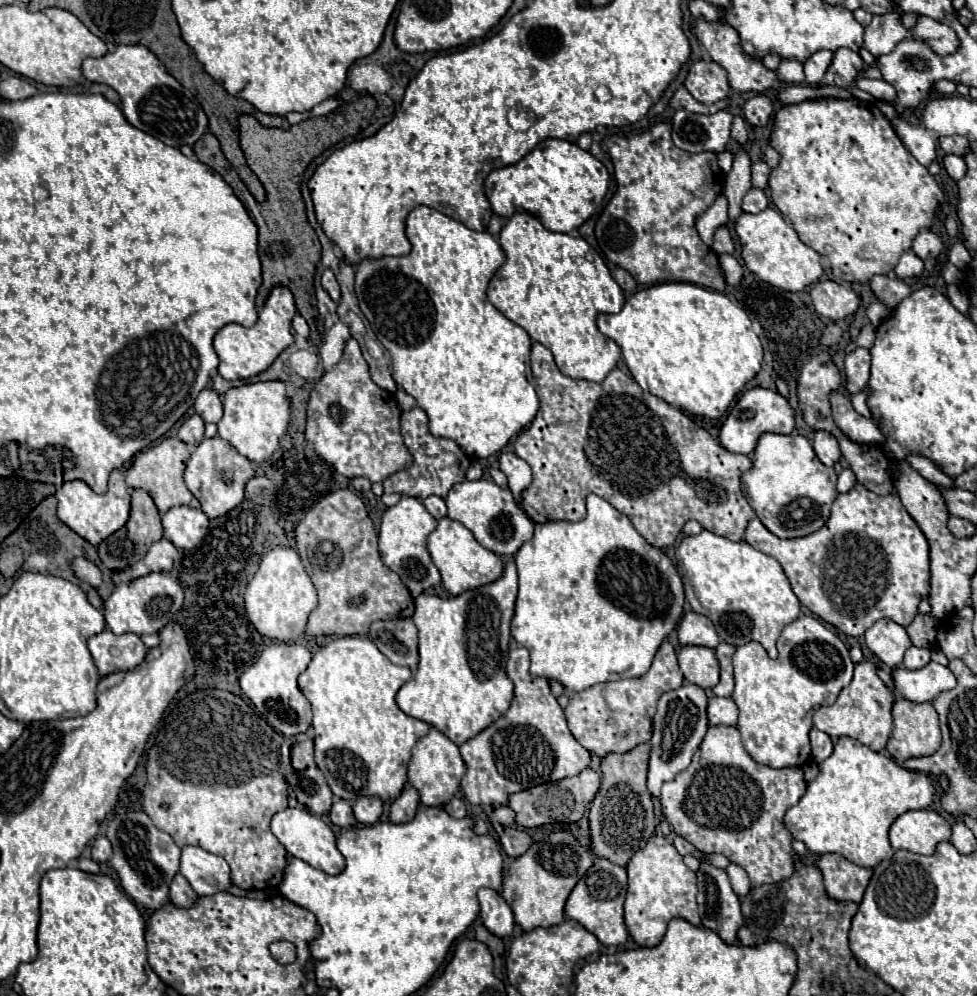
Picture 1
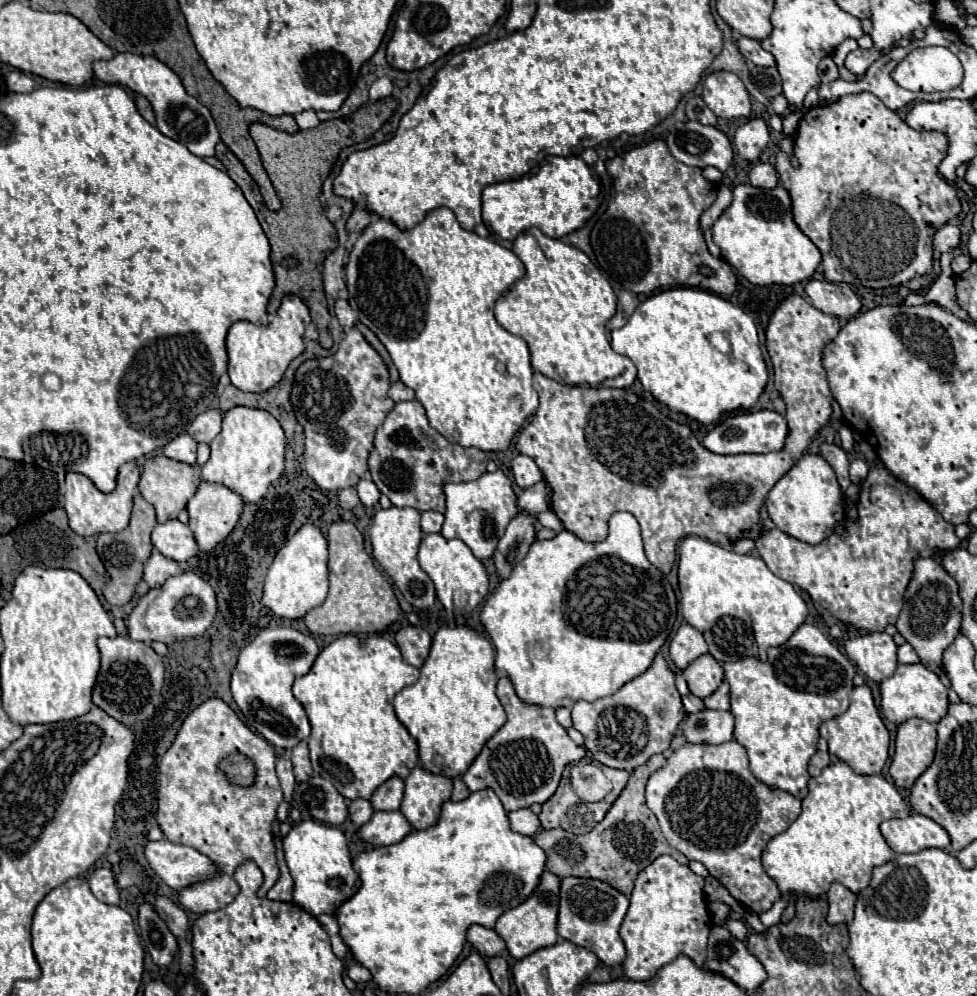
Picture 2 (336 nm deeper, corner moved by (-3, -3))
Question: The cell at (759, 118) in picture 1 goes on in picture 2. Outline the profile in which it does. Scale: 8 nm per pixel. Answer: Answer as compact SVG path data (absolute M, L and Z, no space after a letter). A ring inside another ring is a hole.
M761 117L749 119L735 131L735 147L743 159L757 159L769 143L769 127Z

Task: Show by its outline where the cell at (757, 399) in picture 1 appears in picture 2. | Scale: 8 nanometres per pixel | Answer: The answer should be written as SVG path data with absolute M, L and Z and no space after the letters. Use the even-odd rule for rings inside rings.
M761 409L761 411L753 411L753 413L741 413L741 415L727 417L713 431L709 431L709 435L703 439L703 445L709 451L721 453L721 455L775 453L775 451L783 449L785 437L787 437L787 421L785 421L785 417L779 415L777 411Z

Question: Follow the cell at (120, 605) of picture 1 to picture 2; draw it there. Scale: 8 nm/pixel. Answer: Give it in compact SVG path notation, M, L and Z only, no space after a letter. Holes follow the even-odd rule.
M187 571L175 577L169 577L163 587L149 589L127 619L127 633L133 641L163 641L171 643L185 637L203 635L217 611L215 591L199 575Z

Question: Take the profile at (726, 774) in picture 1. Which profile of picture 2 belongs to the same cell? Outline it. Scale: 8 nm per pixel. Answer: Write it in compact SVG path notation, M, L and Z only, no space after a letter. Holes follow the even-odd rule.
M735 739L721 745L691 745L675 749L667 757L667 765L657 769L647 781L647 805L659 819L659 827L665 839L679 849L687 859L701 861L707 871L717 877L729 893L755 913L765 913L771 909L773 901L779 899L779 887L765 873L761 865L761 853L765 845L779 833L783 833L801 813L801 801L787 791L773 789L761 783L749 769L747 751Z

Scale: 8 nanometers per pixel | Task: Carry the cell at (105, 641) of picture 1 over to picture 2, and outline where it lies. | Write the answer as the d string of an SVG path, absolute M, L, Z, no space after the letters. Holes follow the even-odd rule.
M121 635L113 639L99 637L97 645L101 651L101 671L93 687L93 703L125 725L149 719L161 701L165 673L161 657L147 643L131 641L129 637Z

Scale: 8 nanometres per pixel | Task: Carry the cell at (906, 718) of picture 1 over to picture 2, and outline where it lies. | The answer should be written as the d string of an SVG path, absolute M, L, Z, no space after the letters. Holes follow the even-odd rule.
M907 719L897 727L895 755L889 775L899 787L913 787L915 779L931 765L935 755L937 731L935 725L923 719Z

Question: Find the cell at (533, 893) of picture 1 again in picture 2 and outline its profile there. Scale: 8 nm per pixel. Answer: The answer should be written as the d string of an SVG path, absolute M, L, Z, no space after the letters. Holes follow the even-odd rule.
M543 871L543 877L539 879L539 885L535 889L535 893L531 893L529 899L525 899L521 905L505 911L495 925L495 931L505 939L507 943L507 951L511 953L511 957L515 959L523 959L527 955L531 955L533 951L541 949L541 947L549 947L555 945L559 941L557 935L557 919L559 919L559 885L561 879L555 877L555 873L551 871Z

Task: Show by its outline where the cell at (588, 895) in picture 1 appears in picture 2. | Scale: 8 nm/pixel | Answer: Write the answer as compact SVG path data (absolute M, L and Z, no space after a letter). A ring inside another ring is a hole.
M565 877L561 881L561 903L559 903L559 921L557 933L561 939L567 939L579 947L591 949L605 965L617 965L625 959L625 943L619 935L621 921L627 913L629 899L619 893L615 887L599 879L583 877Z

